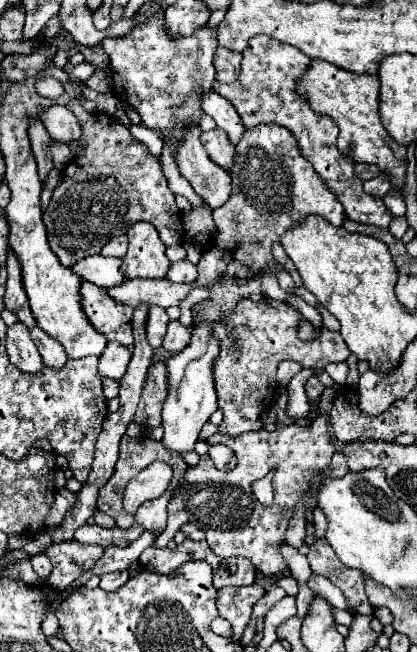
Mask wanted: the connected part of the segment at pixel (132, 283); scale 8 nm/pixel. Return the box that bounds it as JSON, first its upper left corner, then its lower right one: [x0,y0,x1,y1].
[107,279,191,307]

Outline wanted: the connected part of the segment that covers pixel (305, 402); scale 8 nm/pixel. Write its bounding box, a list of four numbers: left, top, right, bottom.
[289,369,317,417]

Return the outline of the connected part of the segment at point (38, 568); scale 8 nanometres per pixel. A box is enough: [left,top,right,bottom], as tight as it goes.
[31,553,51,579]

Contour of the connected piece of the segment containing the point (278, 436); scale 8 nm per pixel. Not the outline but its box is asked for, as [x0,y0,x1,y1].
[153,385,337,575]

